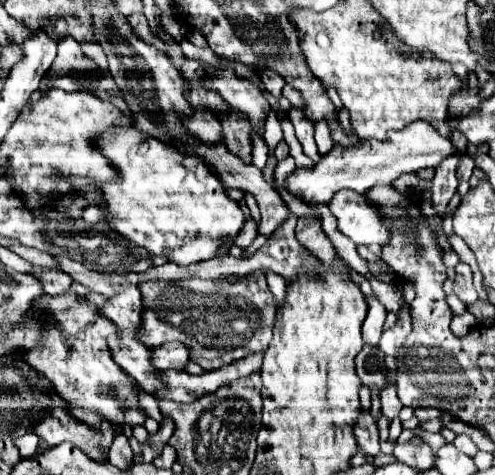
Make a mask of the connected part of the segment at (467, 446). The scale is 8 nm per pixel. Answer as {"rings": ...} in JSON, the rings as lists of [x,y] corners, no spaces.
{"rings":[[[458,435],[456,441],[454,441],[454,445],[456,445],[460,451],[464,451],[466,455],[470,455],[470,457],[474,457],[474,453],[478,451],[476,445],[474,445],[474,443],[470,441],[470,437],[466,437],[466,435]]]}

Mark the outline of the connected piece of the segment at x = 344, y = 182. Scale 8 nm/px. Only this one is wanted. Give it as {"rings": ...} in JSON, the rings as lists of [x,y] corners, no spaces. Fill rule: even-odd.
{"rings":[[[414,121],[400,131],[390,131],[386,141],[364,139],[358,147],[334,145],[334,149],[326,153],[314,169],[296,169],[288,177],[286,187],[292,195],[302,195],[302,199],[308,203],[328,203],[340,189],[368,193],[376,185],[390,185],[402,173],[414,173],[424,167],[438,167],[440,161],[454,153],[456,151],[450,137],[442,137],[426,121]]]}

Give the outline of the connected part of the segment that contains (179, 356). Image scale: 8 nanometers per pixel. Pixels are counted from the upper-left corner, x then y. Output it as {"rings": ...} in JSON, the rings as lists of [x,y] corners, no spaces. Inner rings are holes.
{"rings":[[[174,341],[174,343],[164,343],[160,347],[154,347],[150,351],[150,363],[158,369],[158,371],[168,371],[168,369],[176,369],[182,371],[184,365],[188,363],[188,351],[182,343]]]}

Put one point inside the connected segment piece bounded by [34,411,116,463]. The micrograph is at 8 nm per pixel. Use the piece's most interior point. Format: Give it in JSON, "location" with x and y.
{"location":[56,428]}

